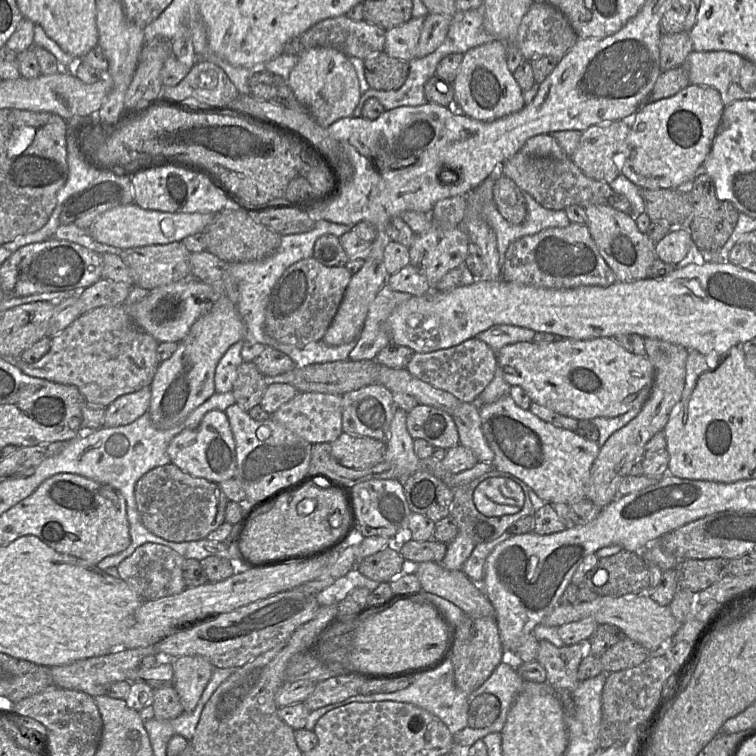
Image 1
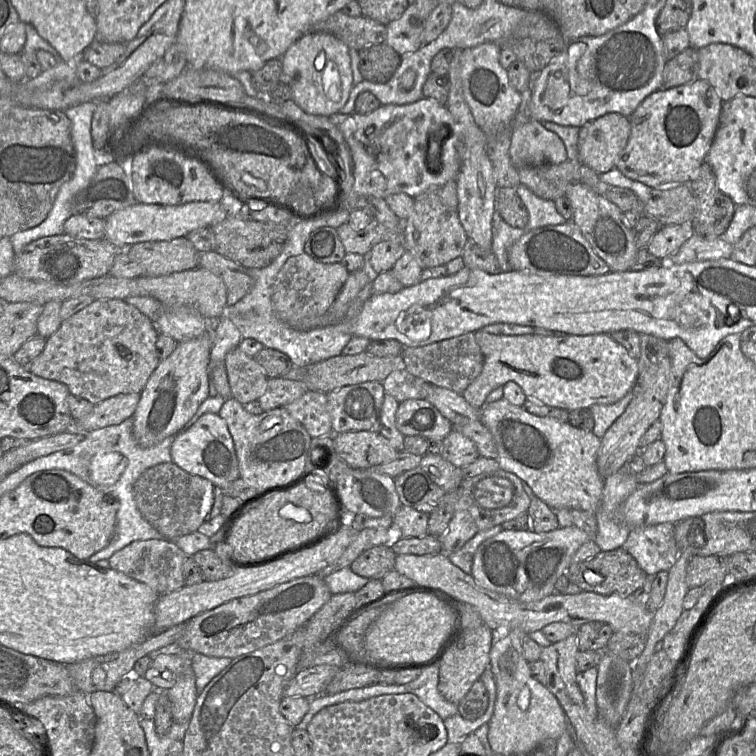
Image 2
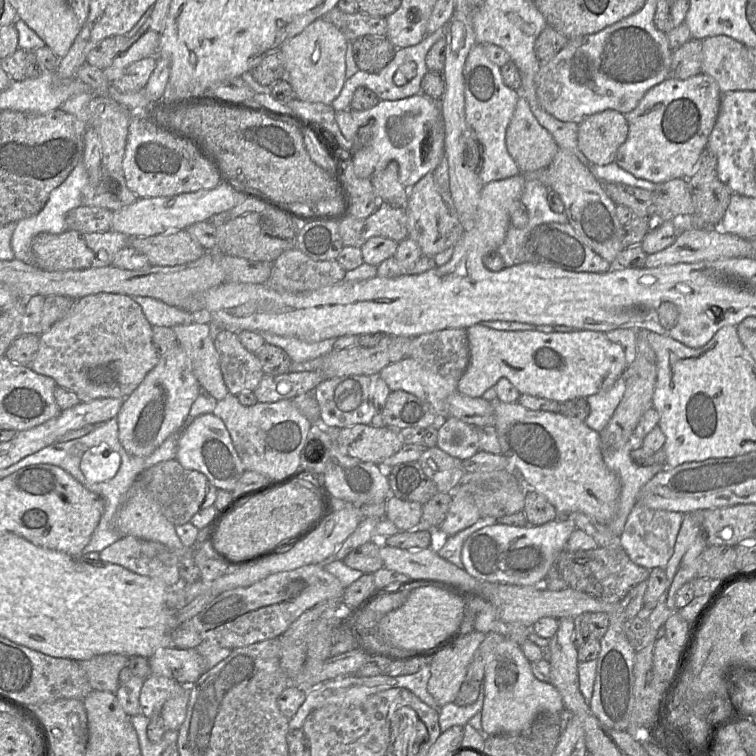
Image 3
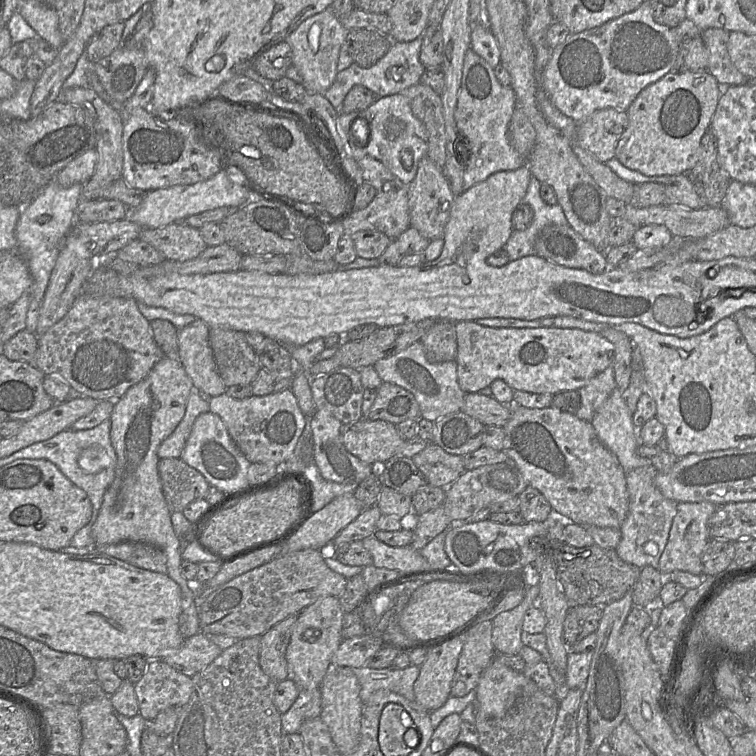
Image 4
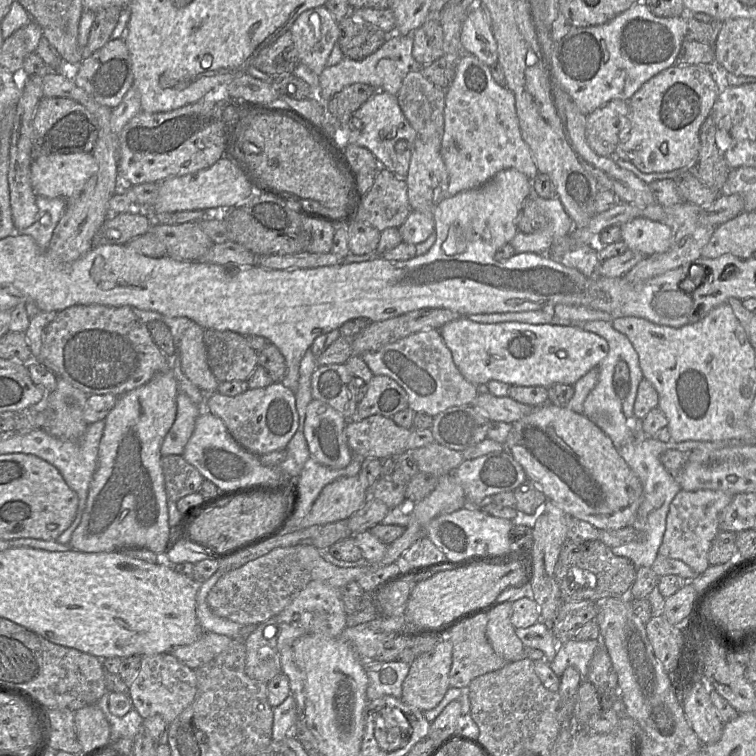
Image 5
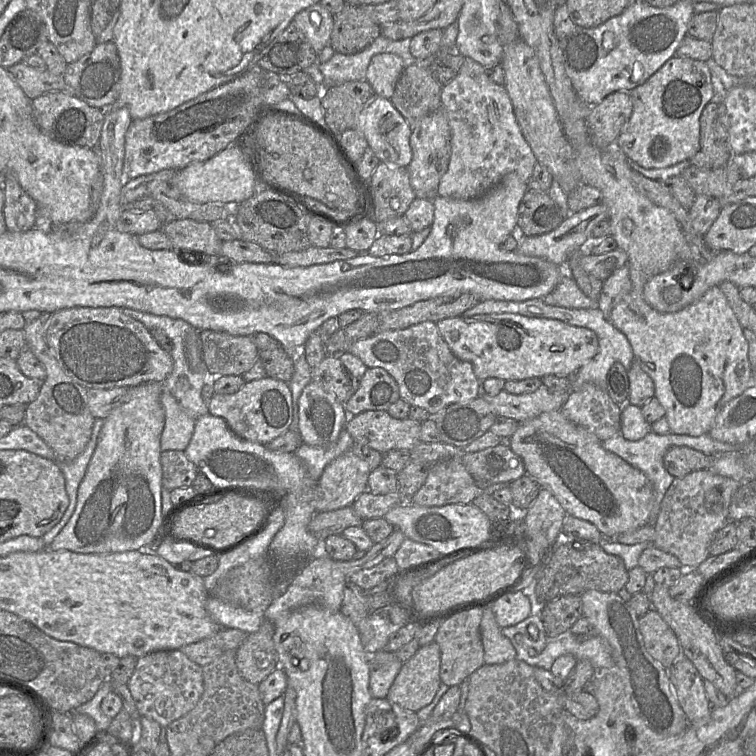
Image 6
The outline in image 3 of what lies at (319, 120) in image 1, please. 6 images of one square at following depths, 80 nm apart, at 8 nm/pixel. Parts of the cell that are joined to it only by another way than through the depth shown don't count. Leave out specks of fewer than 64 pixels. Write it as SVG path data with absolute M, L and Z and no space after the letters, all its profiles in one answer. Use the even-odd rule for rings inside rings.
M323 18L316 19L281 46L284 69L290 74L290 84L297 99L332 104L347 79L345 64L347 47L348 40L343 33Z

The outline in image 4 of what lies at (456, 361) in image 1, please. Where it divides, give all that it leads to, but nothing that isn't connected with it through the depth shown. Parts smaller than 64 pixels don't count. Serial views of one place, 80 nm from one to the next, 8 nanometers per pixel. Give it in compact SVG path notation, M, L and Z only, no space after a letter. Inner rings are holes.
M438 322L421 338L427 359L432 363L455 361L457 337L455 323Z

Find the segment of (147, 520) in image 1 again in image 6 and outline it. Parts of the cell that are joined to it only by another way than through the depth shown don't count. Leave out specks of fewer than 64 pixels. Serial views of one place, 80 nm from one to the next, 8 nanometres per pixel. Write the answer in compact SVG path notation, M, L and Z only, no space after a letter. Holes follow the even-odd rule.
M167 450L160 455L162 485L171 491L175 488L190 487L199 473L197 467L187 459L183 451Z

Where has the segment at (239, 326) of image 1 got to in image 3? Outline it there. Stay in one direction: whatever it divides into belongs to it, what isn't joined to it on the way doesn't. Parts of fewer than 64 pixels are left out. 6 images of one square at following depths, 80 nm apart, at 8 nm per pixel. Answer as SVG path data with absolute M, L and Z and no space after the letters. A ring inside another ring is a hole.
M176 345L161 355L158 363L147 373L139 386L123 400L115 418L118 424L119 441L126 452L136 457L151 455L166 438L183 427L190 408L201 391L202 389L193 373L190 359L182 347Z

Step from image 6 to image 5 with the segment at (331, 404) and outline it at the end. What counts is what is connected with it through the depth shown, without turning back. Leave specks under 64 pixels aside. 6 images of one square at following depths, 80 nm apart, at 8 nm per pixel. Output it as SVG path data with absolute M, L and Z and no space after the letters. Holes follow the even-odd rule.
M312 399L306 407L304 437L310 458L332 468L346 468L353 453L346 442L347 419L328 404Z

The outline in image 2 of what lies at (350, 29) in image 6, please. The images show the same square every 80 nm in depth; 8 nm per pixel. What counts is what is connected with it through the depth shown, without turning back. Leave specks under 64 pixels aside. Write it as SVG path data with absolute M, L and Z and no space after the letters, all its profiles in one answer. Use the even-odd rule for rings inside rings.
M386 43L358 50L362 77L373 83L385 83L392 78L401 62L401 56Z

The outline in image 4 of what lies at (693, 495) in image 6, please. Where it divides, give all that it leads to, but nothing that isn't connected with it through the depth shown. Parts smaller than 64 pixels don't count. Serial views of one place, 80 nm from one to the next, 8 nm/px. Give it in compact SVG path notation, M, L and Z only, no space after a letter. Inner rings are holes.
M681 502L677 504L677 514L673 519L667 545L659 559L658 570L665 576L675 570L702 575L702 554L710 541L708 520L718 505L703 502Z

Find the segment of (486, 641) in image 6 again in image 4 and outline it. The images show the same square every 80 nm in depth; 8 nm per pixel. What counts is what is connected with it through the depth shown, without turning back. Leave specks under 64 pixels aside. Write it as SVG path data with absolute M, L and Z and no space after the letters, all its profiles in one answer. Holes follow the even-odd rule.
M525 587L525 597L523 601L511 610L500 612L492 620L492 641L498 654L518 655L524 646L521 640L523 630L524 614L528 608L537 604L537 587Z

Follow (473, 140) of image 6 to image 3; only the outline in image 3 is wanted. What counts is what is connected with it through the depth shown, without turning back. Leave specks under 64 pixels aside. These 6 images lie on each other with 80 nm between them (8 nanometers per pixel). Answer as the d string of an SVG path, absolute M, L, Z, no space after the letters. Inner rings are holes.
M476 44L469 52L464 70L464 98L465 98L465 118L468 126L473 131L481 147L480 180L483 185L497 180L504 180L520 174L520 170L515 161L510 156L506 147L506 131L514 114L519 92L508 87L502 78L501 67L493 63L487 56L484 45Z

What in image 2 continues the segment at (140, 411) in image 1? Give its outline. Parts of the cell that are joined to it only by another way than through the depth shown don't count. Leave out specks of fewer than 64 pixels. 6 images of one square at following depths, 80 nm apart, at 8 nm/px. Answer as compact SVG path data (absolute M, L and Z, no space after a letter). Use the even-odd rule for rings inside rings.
M140 393L119 394L94 405L92 412L81 420L74 421L69 433L85 432L116 425L130 419L140 400Z

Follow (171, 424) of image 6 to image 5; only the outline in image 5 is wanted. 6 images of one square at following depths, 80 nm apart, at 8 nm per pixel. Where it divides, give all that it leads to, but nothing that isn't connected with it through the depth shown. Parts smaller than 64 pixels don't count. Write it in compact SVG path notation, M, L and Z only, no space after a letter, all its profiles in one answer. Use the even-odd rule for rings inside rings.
M178 393L176 404L176 418L162 442L161 456L182 455L194 431L196 419L207 411L207 404L198 406L184 393Z

